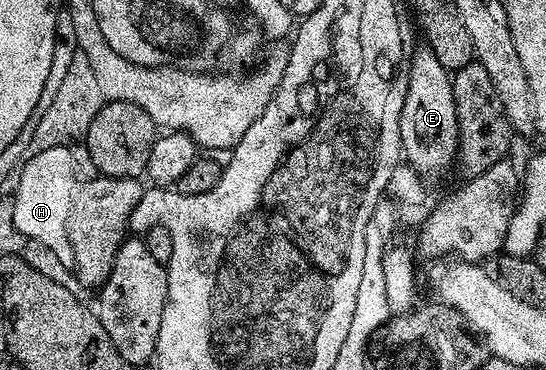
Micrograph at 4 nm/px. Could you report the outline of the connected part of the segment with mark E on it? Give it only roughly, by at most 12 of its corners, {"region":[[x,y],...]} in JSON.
{"region":[[410,55],[400,112],[405,161],[449,176],[458,156],[451,71]]}

